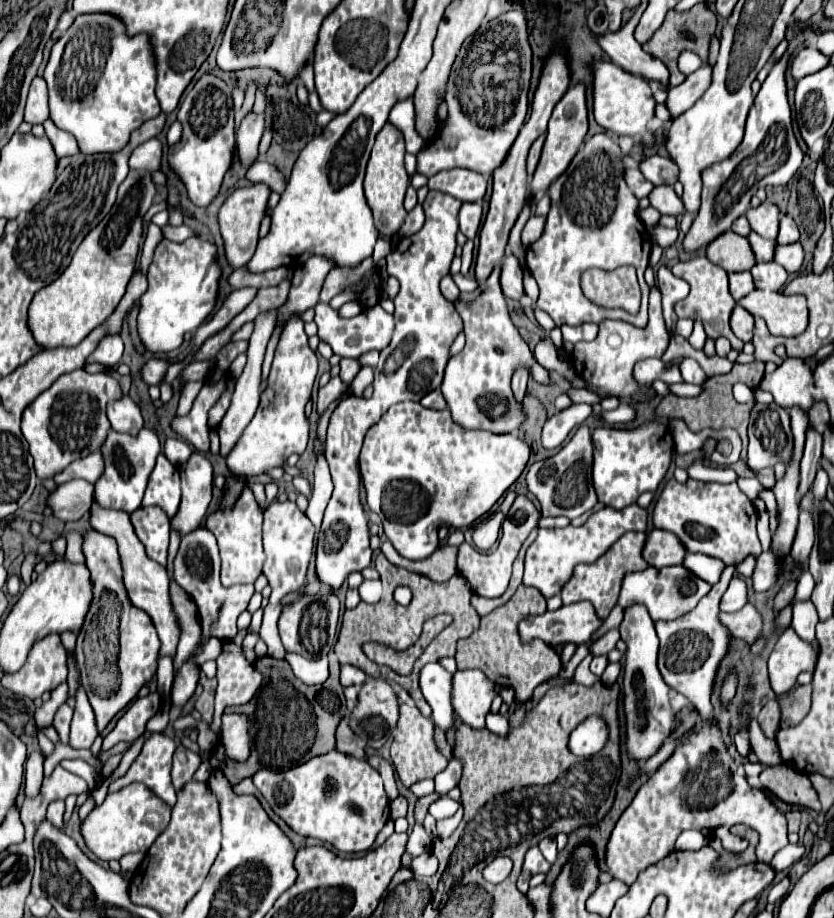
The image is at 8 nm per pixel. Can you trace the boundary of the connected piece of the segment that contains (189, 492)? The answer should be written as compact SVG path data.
M194 451L190 459L180 465L180 477L182 503L178 515L172 519L172 529L186 535L186 531L194 531L202 525L212 501L212 465L204 455Z

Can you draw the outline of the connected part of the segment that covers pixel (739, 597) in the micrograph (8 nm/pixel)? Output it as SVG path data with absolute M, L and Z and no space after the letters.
M732 577L726 593L722 595L720 611L726 611L726 613L740 611L746 605L746 591L748 591L746 583L740 577Z

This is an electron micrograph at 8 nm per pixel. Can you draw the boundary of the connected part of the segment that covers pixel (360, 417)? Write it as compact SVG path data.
M430 191L424 201L426 223L412 235L404 237L398 247L386 257L388 275L394 275L400 283L400 291L394 297L394 335L388 347L380 351L368 351L360 355L360 365L374 367L374 393L370 399L350 395L344 399L330 417L326 437L326 461L334 483L334 493L324 513L318 549L316 549L316 573L322 583L338 589L352 571L362 571L370 565L372 549L368 543L368 515L360 501L360 471L358 453L366 431L378 423L382 413L398 401L420 401L422 395L434 391L442 383L444 367L448 363L448 349L456 335L462 331L462 319L454 311L454 305L440 293L440 279L450 273L450 263L456 249L458 233L458 203L450 195Z

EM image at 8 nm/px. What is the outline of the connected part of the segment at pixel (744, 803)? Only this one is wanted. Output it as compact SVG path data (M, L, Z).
M718 713L714 721L700 719L676 751L638 789L634 801L618 819L606 849L606 865L616 879L632 885L640 871L674 851L674 841L684 829L720 837L726 851L744 851L748 843L728 833L732 825L744 823L760 833L756 857L762 863L770 863L772 857L788 845L786 817L762 789L752 789L748 785L744 767L730 755L726 739L728 737L720 729Z

